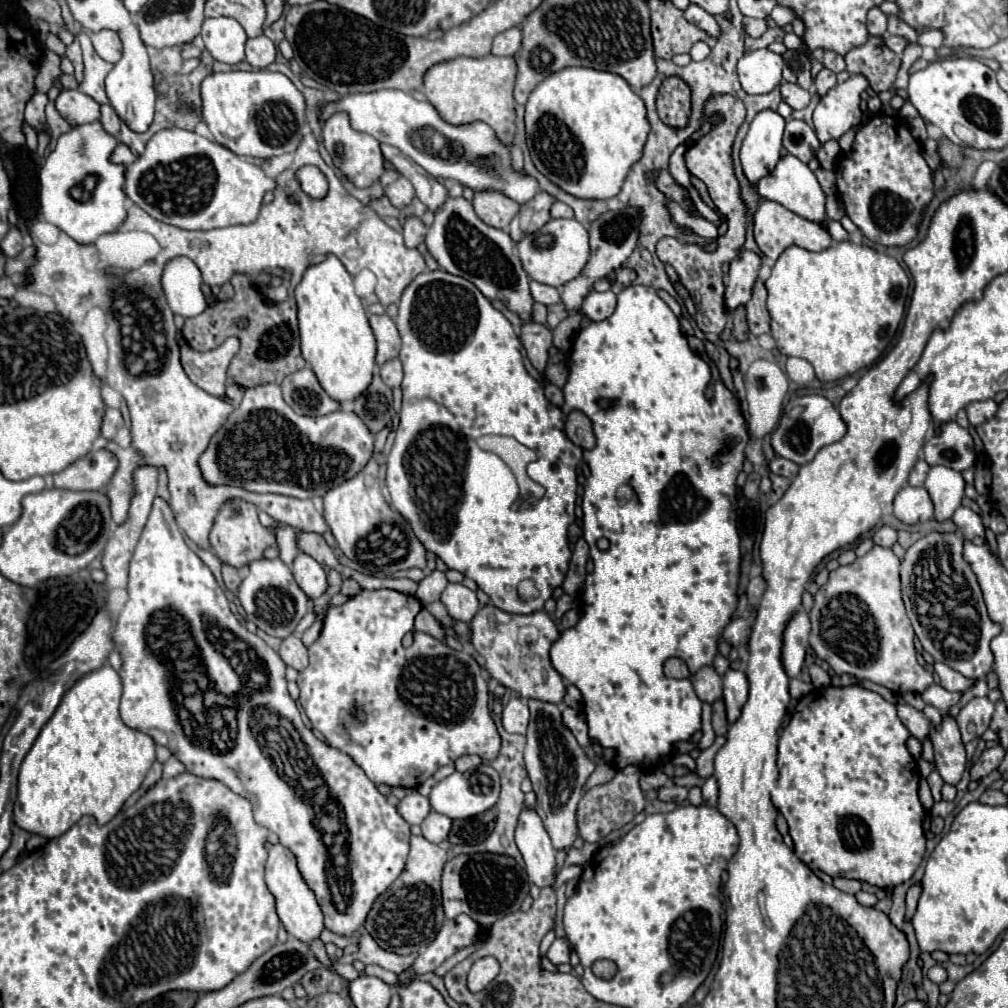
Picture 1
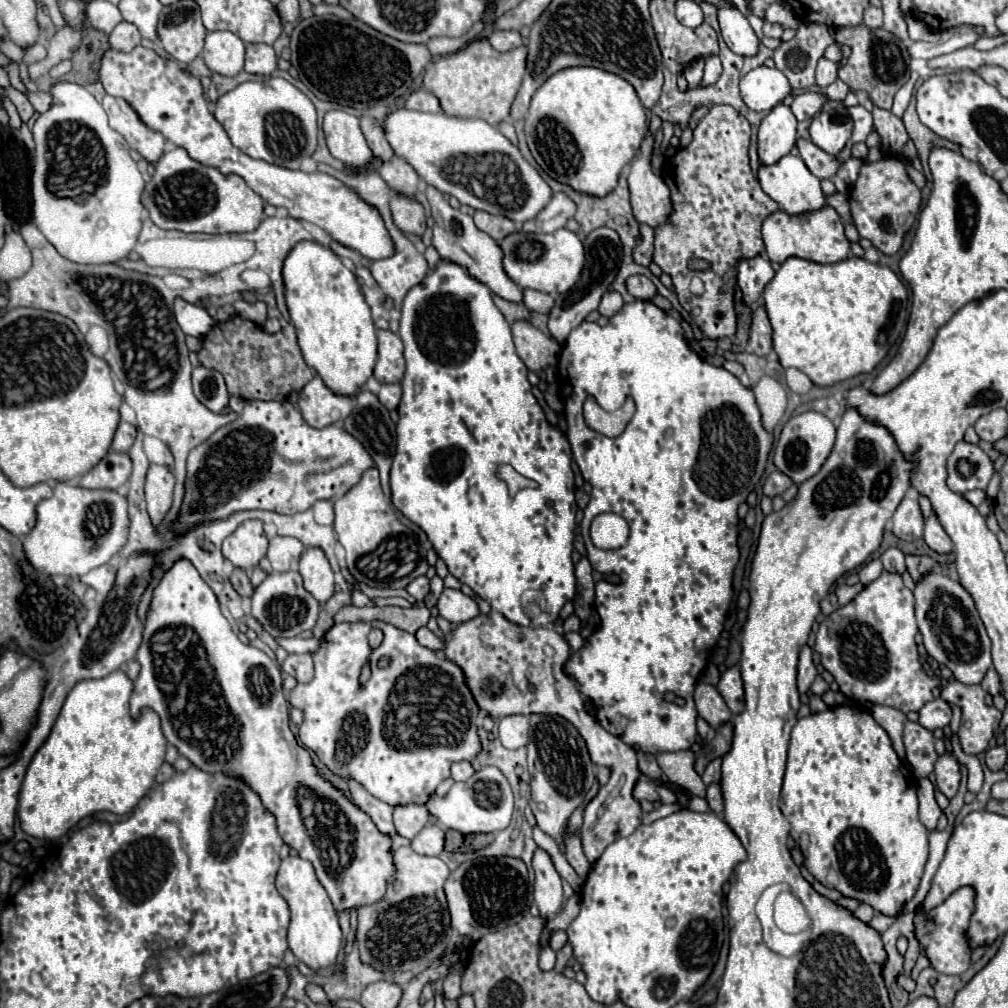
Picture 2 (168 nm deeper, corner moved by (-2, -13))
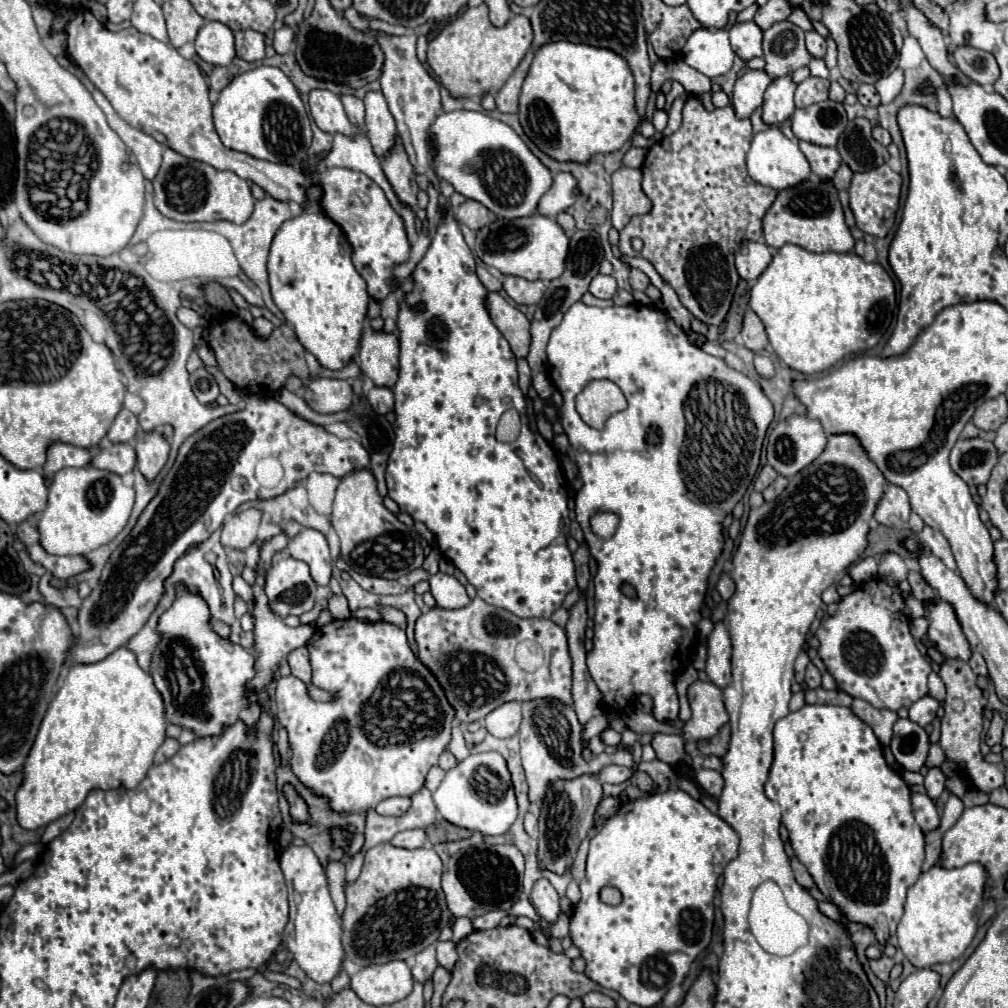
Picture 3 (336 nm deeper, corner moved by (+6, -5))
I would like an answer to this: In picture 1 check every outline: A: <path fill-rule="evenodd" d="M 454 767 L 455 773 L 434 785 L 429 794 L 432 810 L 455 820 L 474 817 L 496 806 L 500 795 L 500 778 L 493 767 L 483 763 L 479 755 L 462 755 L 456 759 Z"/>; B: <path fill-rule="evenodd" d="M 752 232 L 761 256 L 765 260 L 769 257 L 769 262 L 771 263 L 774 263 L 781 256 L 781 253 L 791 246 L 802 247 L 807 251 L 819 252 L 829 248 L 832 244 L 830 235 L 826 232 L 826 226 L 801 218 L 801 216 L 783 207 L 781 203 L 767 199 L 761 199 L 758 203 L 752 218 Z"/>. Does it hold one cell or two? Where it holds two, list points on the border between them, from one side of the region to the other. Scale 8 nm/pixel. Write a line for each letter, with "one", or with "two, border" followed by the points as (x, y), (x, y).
A: two, border (483, 763), (463, 772), (455, 770)
B: one

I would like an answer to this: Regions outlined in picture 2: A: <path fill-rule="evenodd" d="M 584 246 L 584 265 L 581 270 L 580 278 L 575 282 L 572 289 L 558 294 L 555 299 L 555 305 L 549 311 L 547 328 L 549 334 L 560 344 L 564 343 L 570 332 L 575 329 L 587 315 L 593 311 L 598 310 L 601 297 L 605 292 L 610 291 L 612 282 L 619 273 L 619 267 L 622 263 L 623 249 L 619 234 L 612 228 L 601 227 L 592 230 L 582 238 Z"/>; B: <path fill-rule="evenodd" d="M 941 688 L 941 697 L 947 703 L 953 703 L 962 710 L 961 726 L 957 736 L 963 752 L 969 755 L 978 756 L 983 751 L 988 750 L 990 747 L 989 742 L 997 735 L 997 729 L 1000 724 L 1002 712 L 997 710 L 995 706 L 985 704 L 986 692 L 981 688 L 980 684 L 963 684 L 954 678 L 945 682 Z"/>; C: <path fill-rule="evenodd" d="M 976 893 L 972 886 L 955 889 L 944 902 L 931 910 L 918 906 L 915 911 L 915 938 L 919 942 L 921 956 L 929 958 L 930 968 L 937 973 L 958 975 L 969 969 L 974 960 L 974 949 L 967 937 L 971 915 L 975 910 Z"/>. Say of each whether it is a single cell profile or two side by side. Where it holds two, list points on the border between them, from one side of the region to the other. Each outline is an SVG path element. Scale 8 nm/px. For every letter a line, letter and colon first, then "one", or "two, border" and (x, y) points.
A: one
B: one
C: one

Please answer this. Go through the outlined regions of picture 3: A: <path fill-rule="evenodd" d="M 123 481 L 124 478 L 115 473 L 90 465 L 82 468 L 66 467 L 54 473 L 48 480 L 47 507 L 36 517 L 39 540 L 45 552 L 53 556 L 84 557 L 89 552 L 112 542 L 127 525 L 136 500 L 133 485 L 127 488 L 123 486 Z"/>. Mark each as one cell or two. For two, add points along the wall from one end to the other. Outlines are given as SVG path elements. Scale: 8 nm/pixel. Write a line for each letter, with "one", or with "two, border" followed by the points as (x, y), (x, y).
A: one

